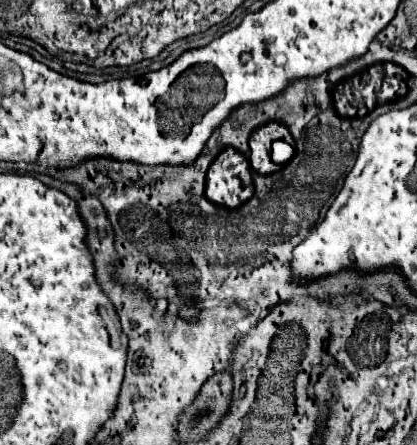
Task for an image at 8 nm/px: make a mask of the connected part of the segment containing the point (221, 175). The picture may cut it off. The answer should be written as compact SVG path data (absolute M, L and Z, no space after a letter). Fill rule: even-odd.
M223 151L207 171L205 195L219 207L241 207L255 193L253 173L245 155Z

